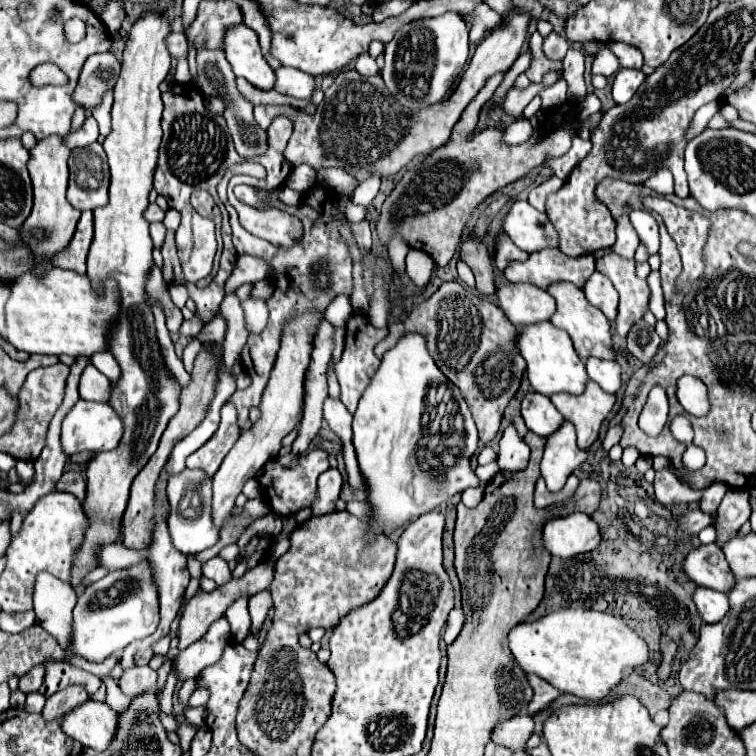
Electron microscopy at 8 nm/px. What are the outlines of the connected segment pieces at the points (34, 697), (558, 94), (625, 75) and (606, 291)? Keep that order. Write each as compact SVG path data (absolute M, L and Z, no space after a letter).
M30 693L30 695L26 697L24 709L26 709L28 713L40 713L42 707L44 707L44 701L46 701L44 695L40 695L40 693Z
M560 79L552 87L544 87L540 91L540 99L542 99L542 107L546 107L546 109L558 107L560 101L566 99L566 81Z
M620 69L614 75L612 83L612 95L616 103L628 103L632 95L638 91L638 87L644 83L646 75L640 69Z
M596 271L584 285L584 295L586 299L596 305L610 321L616 317L616 307L618 307L618 295L616 289L612 287L612 281L604 277L600 271Z

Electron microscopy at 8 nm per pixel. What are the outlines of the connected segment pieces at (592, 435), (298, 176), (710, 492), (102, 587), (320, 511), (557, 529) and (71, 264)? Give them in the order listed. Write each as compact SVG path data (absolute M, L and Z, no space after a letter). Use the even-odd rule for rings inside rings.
M594 381L586 383L582 395L554 393L550 399L556 409L564 415L564 419L574 423L580 449L588 449L596 441L600 425L616 401L614 395L602 391Z
M298 165L292 169L286 185L294 191L306 193L308 187L312 187L312 183L316 183L316 171L312 171L310 165Z
M714 483L714 485L710 485L710 487L704 491L704 495L702 495L700 509L706 511L706 513L716 511L718 505L720 505L720 501L722 501L722 497L724 497L724 493L726 493L728 489L730 489L730 487L728 487L726 483Z
M144 563L144 567L132 567L132 571L108 573L78 595L72 615L70 653L74 657L100 663L110 655L120 653L132 641L152 635L158 627L158 619L158 595L148 563Z
M328 469L318 477L318 493L308 507L312 517L320 517L336 511L336 501L340 499L342 485L344 485L344 479L338 469Z
M576 511L550 519L542 531L542 543L550 555L574 557L594 551L600 543L600 531L586 513Z
M84 211L76 225L76 233L72 241L64 251L50 257L50 265L72 269L72 271L78 271L80 275L86 275L86 257L92 245L92 235L94 235L94 217L92 217L92 211Z

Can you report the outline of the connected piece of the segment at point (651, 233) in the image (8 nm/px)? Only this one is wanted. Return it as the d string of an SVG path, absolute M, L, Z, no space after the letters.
M632 211L630 221L632 221L632 227L636 229L636 233L640 237L640 243L646 247L648 255L658 253L660 239L658 239L658 223L656 223L656 219L650 213Z

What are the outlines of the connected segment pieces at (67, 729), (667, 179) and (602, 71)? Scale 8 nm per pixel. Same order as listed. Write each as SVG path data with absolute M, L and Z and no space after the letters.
M88 699L62 717L62 731L84 747L104 751L116 733L116 711L106 703Z
M664 169L656 171L656 175L654 175L652 179L648 179L648 183L644 183L644 185L650 187L650 189L654 189L654 191L660 193L660 195L670 195L670 193L674 193L672 173L670 173L670 171L664 171Z
M602 45L594 57L594 65L592 65L592 75L606 75L612 77L616 71L620 69L620 63L616 59L616 55L610 51L608 45Z

